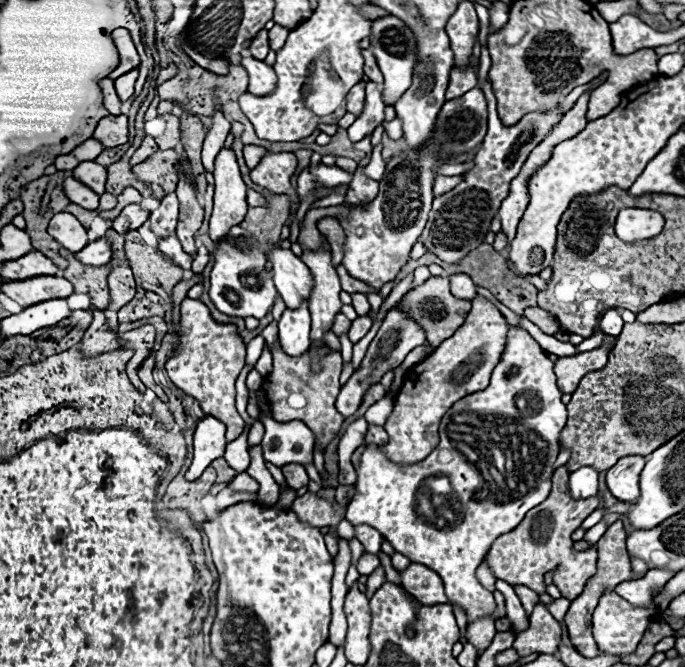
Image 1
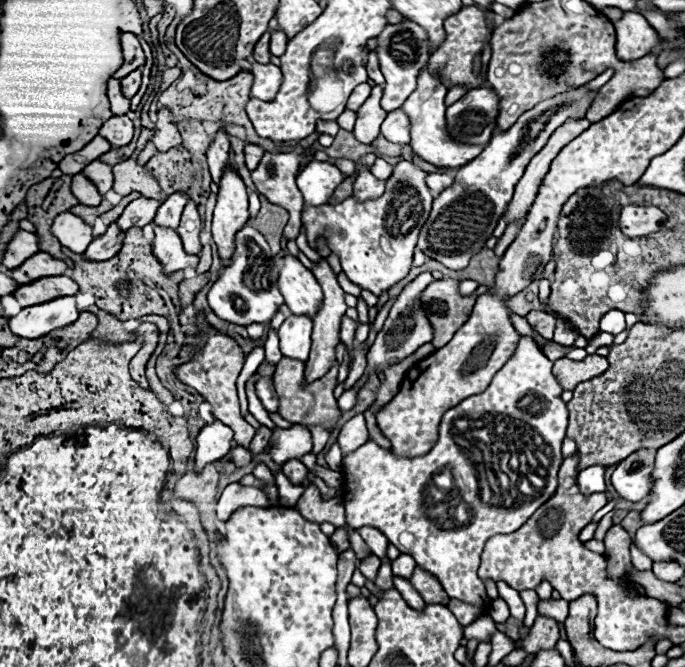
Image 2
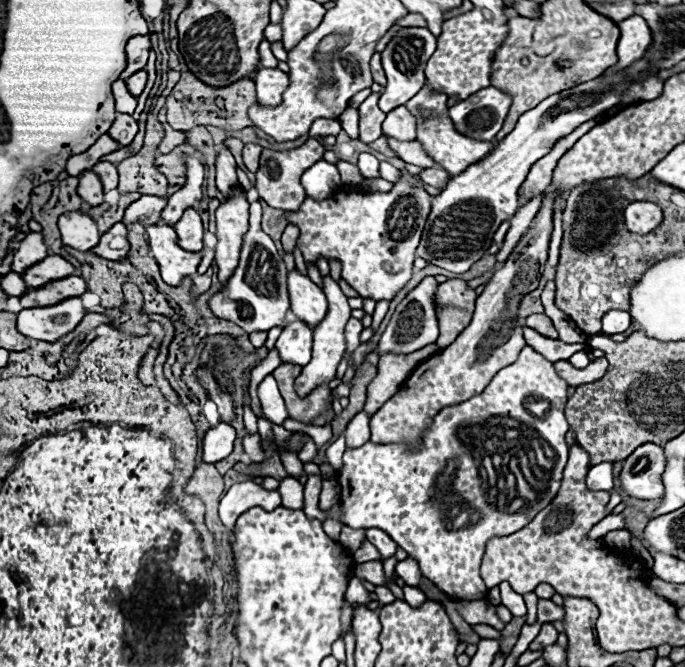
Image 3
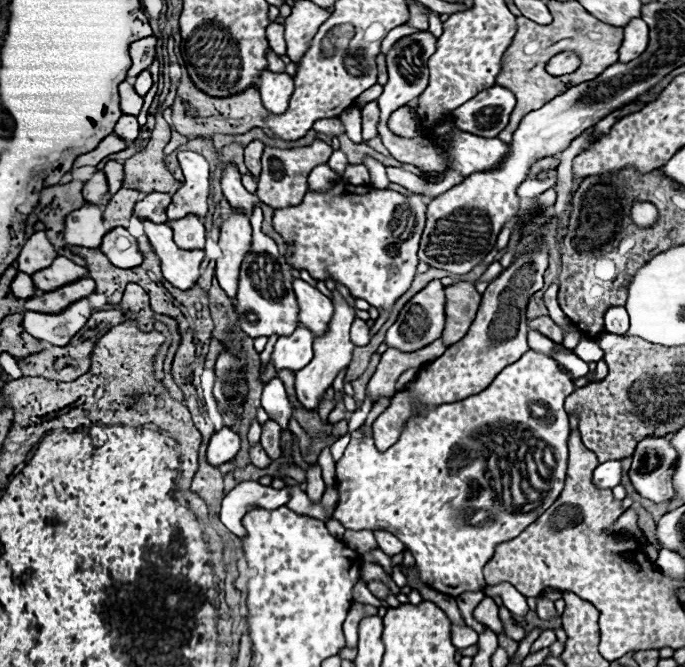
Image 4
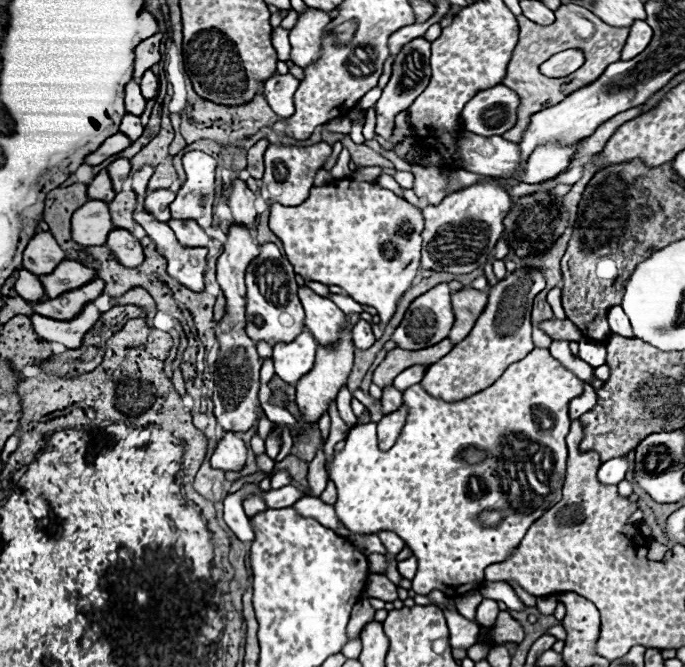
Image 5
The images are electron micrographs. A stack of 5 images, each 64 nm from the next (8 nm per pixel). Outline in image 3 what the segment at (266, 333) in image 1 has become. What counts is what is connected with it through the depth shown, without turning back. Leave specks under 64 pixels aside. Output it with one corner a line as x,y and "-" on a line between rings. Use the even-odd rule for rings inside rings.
274,347
268,351
267,356
261,361
261,363
252,370
251,381
248,386
248,394
252,399
251,408
253,412
258,416
262,417
261,405
257,396
257,387
259,383
268,375
273,372
281,364
281,360
278,351

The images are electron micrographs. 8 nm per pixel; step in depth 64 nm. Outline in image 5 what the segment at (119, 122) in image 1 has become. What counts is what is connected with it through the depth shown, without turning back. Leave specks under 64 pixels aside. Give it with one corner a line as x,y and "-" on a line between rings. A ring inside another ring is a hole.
126,114
122,118
122,124
120,124
120,132
124,132
126,136
130,136
130,140
138,140
144,132
144,126
140,122
140,116
134,116
134,114

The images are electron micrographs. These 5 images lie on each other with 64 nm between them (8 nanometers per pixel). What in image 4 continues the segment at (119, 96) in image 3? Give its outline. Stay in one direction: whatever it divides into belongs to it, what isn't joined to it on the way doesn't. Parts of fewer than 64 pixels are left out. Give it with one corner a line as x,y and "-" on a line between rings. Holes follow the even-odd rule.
122,82
120,84
120,108
122,112
134,112
134,116
138,116
140,108
144,104
144,98
136,94
134,90
134,82

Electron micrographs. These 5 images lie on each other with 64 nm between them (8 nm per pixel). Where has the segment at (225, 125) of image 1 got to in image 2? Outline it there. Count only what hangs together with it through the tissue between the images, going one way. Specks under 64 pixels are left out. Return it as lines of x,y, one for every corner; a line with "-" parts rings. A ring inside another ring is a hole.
218,132
216,134
216,140
210,144
210,148
206,152
206,158
208,158
212,180
216,184
220,184
222,172
226,170
226,166
230,162
230,142
228,142
228,134
226,132

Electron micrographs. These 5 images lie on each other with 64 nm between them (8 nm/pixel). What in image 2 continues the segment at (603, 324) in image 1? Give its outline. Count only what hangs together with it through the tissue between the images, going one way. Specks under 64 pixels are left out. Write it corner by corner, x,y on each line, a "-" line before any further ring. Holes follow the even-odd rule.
610,310
602,316
600,320
600,332
608,332
608,334
620,334
626,328
626,318
622,310

